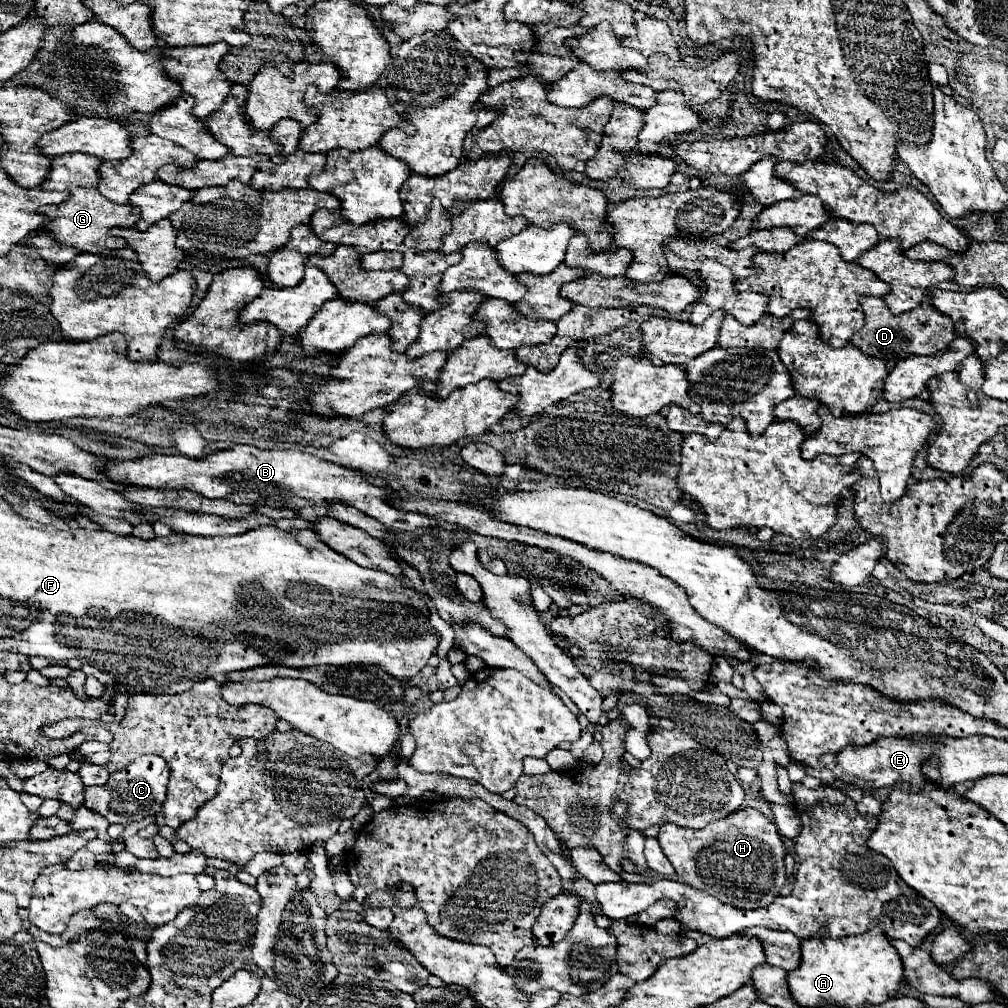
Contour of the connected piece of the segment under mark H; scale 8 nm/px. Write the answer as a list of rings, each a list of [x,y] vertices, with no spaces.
[[[754,808],[732,812],[702,830],[680,828],[668,822],[660,826],[656,840],[678,872],[678,882],[704,890],[720,902],[738,908],[762,908],[772,904],[786,882],[786,844],[782,842],[776,824]]]

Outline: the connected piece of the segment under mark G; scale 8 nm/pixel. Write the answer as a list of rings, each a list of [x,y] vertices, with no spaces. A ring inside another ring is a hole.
[[[62,154],[60,158],[54,158],[50,164],[50,172],[40,188],[44,190],[68,190],[70,198],[58,206],[44,206],[40,208],[40,214],[48,216],[50,224],[44,224],[42,230],[50,232],[54,240],[62,242],[64,246],[78,248],[78,252],[86,254],[100,254],[102,250],[120,250],[126,246],[122,238],[110,238],[110,228],[132,228],[136,222],[136,210],[128,204],[114,204],[106,198],[102,198],[96,190],[100,176],[98,176],[98,158],[88,158],[84,154]]]

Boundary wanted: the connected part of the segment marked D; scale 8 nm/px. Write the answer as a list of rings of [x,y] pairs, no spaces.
[[[860,298],[860,306],[864,310],[864,326],[850,338],[850,344],[864,350],[864,354],[898,362],[906,356],[916,354],[938,354],[950,346],[950,342],[956,338],[954,326],[950,318],[944,318],[944,314],[936,314],[932,308],[914,308],[910,312],[894,316],[886,306],[882,298]]]

